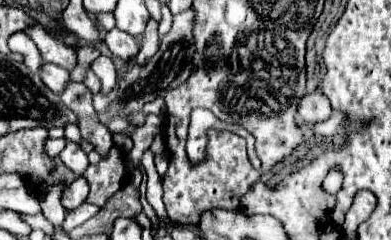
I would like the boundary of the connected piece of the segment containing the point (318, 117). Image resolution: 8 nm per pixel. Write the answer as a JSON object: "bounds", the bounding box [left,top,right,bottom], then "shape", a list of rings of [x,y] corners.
{"bounds":[298,91,332,123],"shape":[[[314,91],[308,93],[306,97],[302,97],[302,101],[298,103],[298,115],[306,121],[306,123],[320,123],[326,121],[332,113],[330,101],[328,97],[324,97],[322,91]]]}

